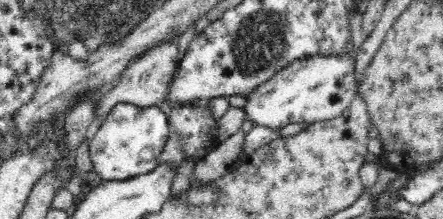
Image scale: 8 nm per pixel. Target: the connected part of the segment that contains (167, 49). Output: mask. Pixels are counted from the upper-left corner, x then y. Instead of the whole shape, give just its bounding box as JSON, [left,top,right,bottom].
[97,36,178,119]

